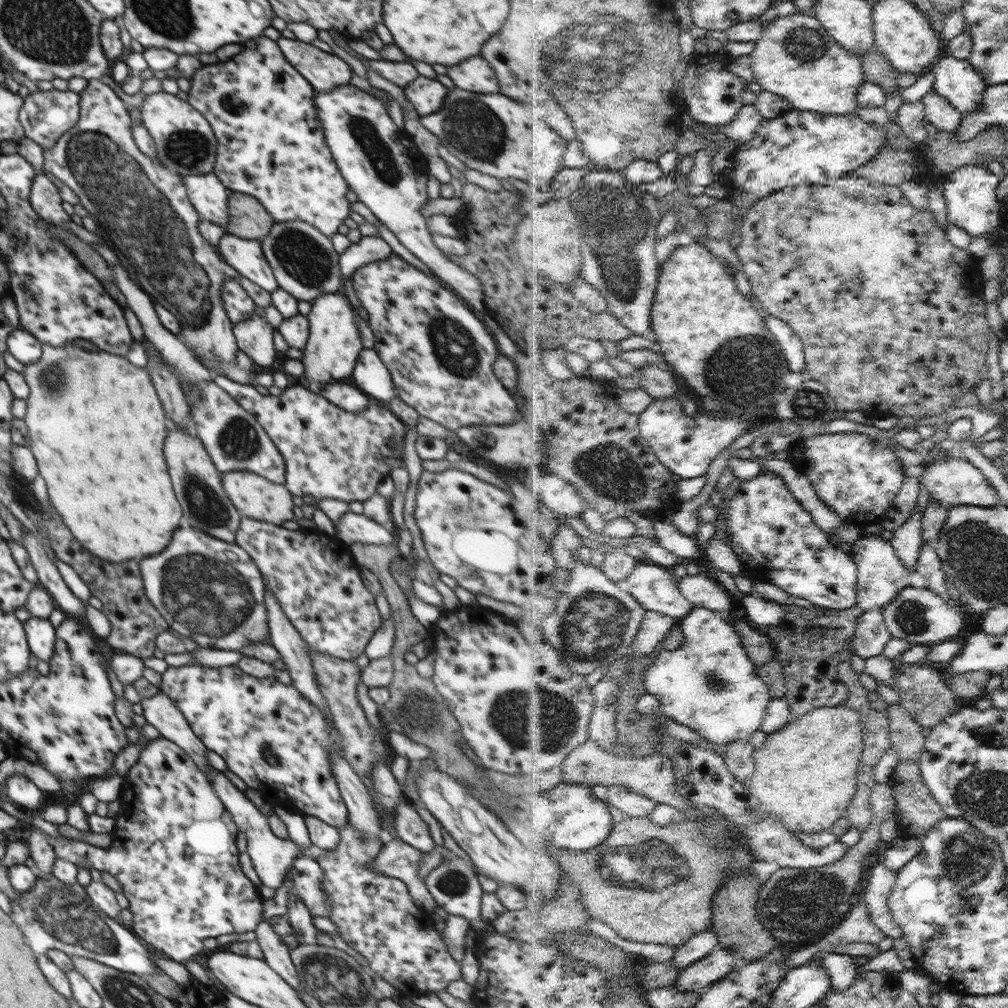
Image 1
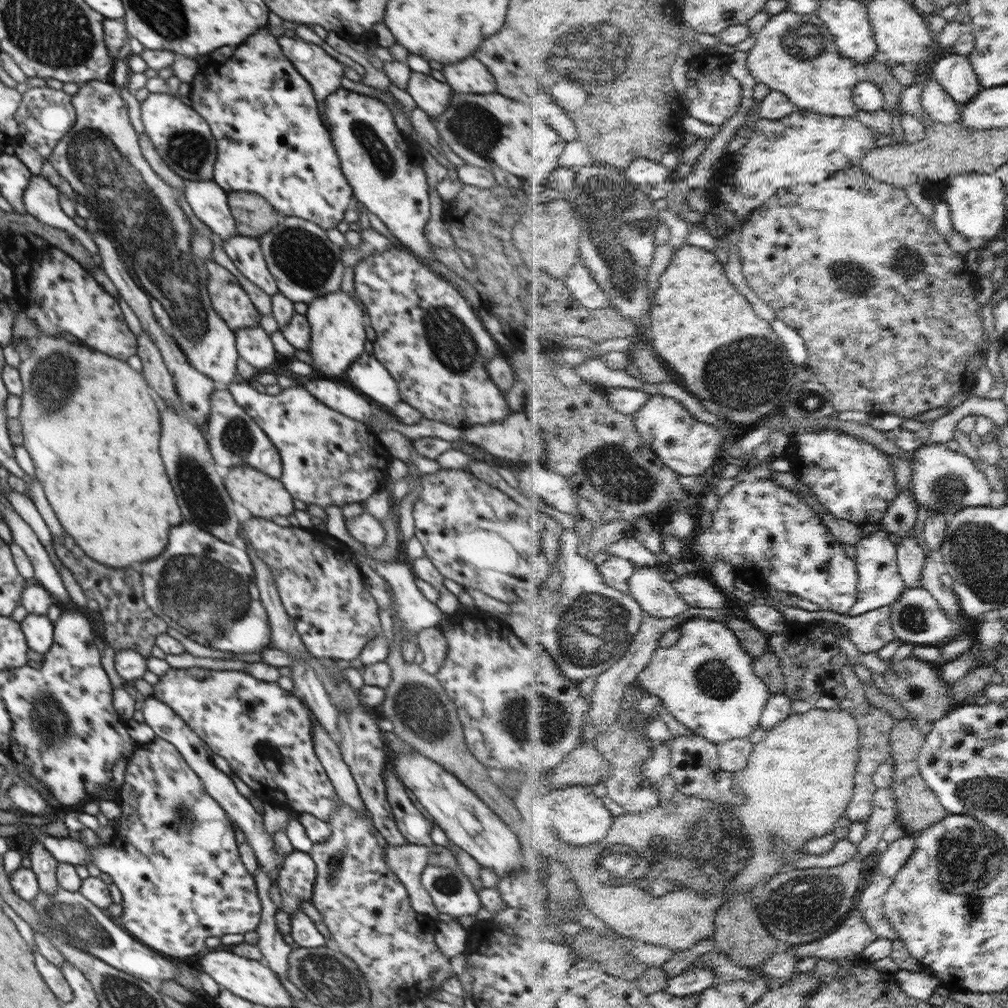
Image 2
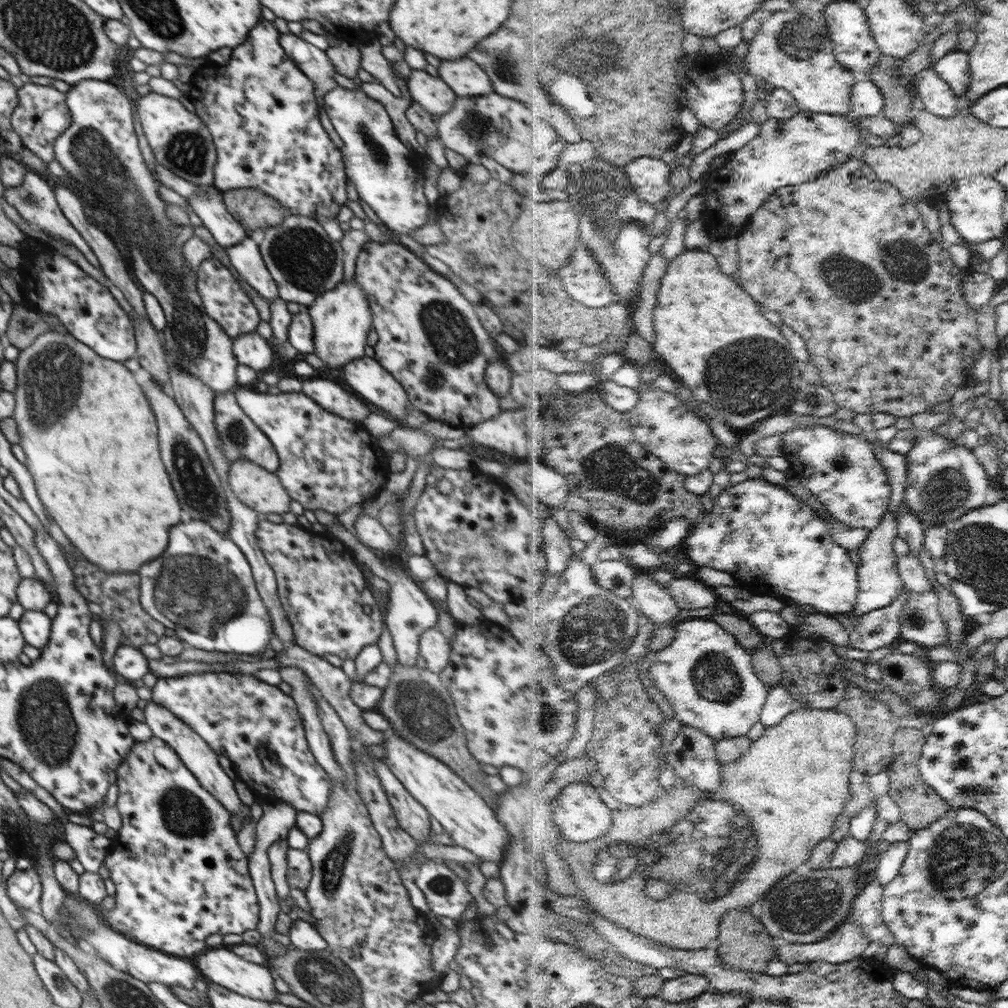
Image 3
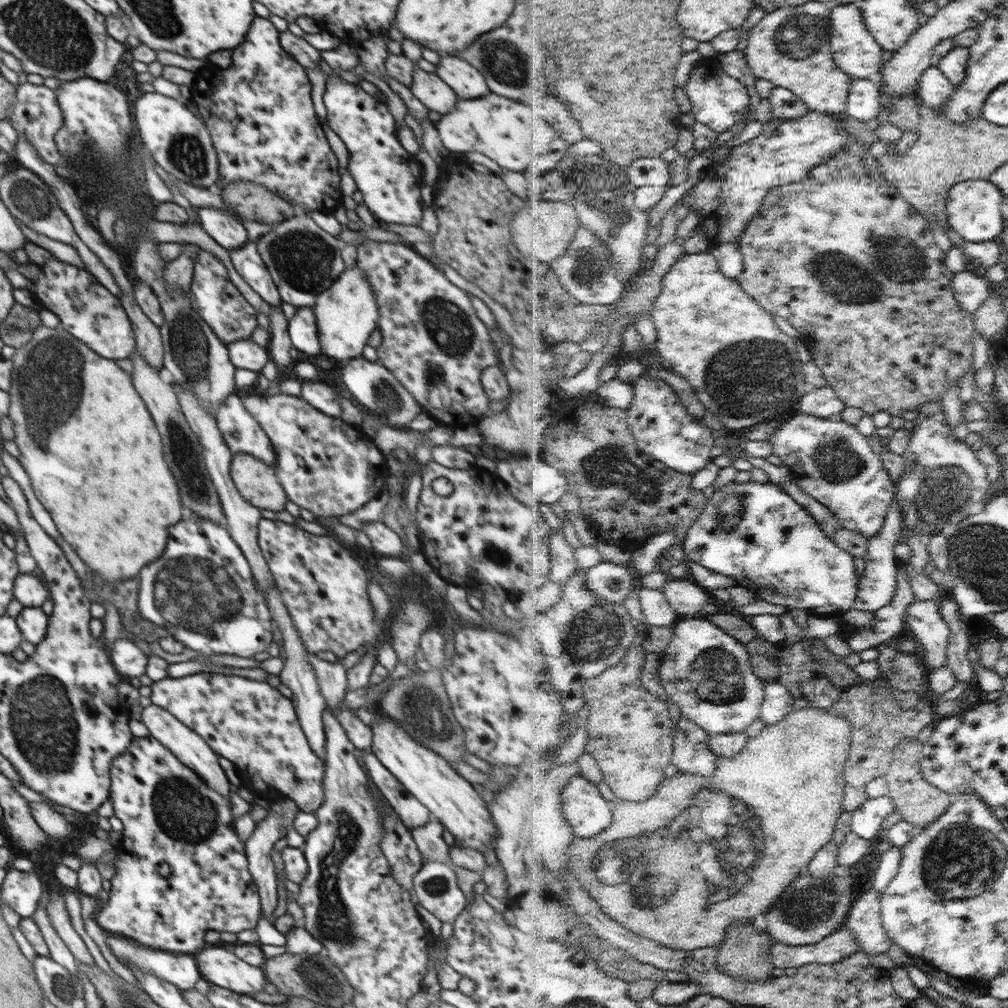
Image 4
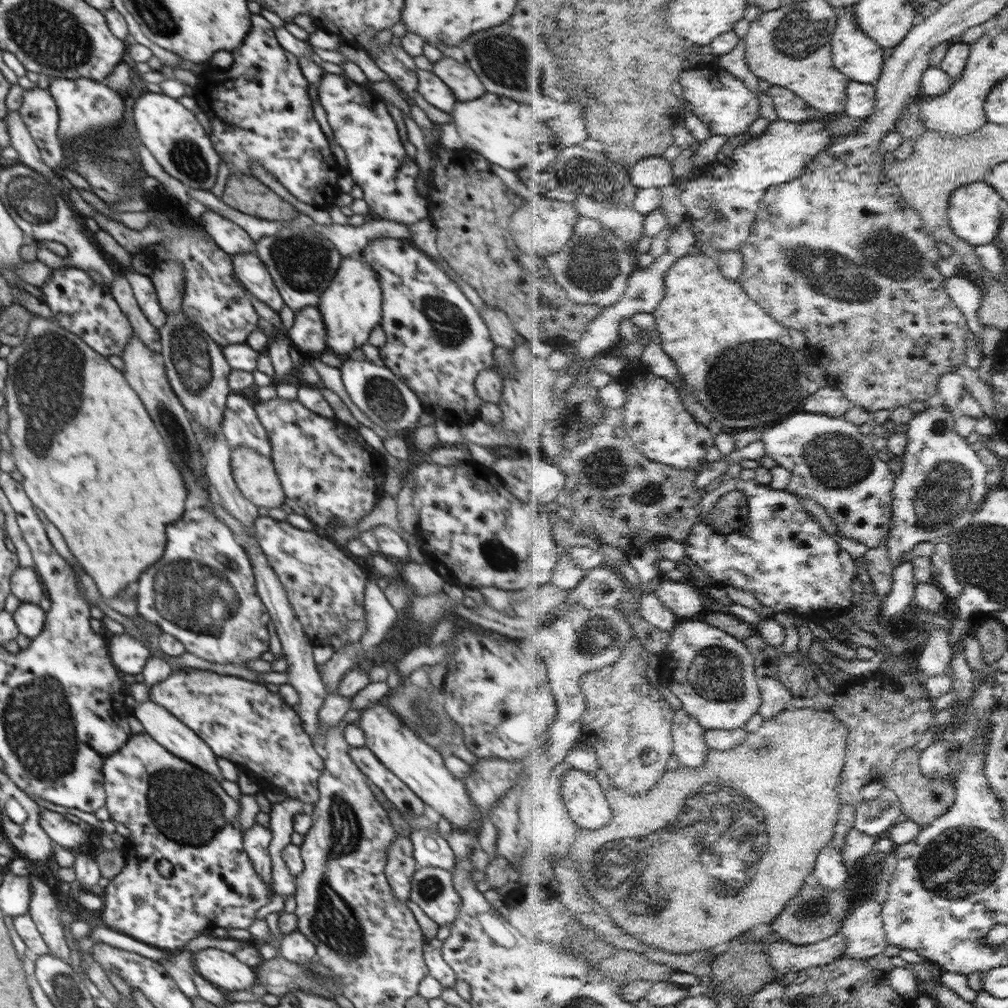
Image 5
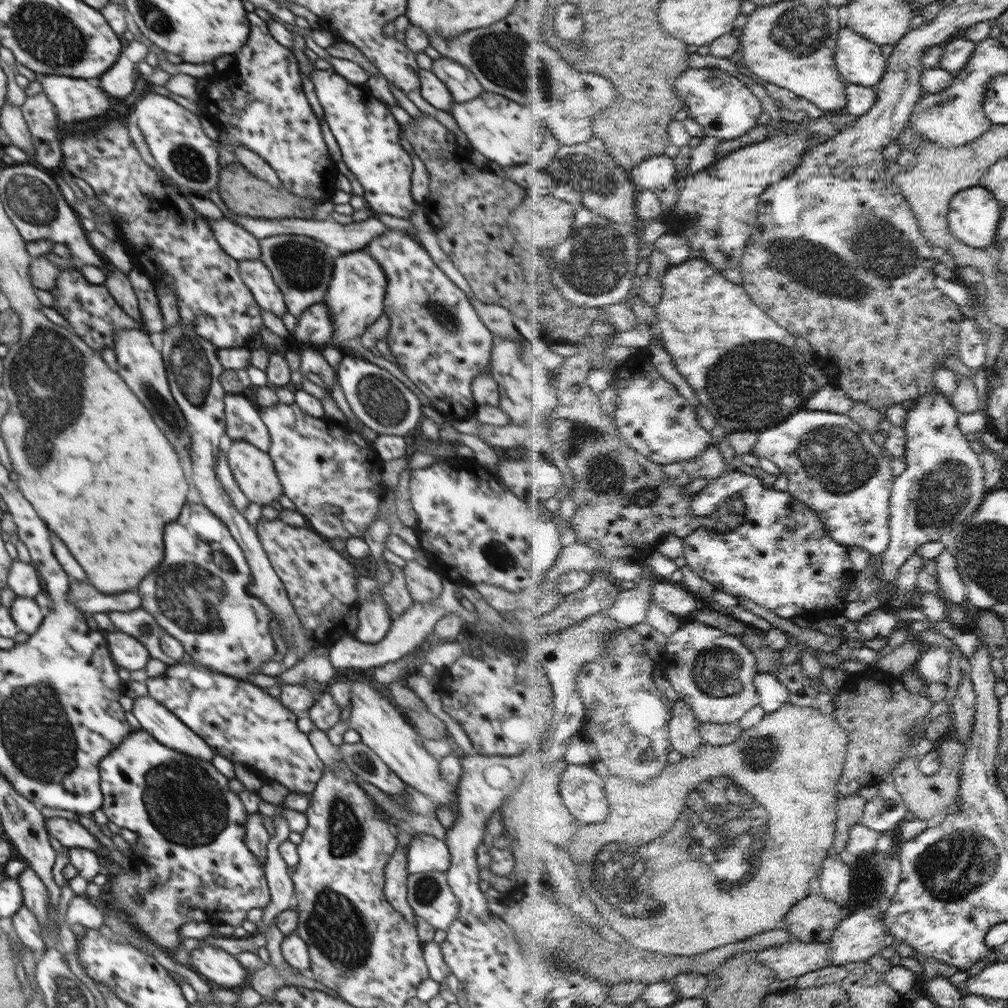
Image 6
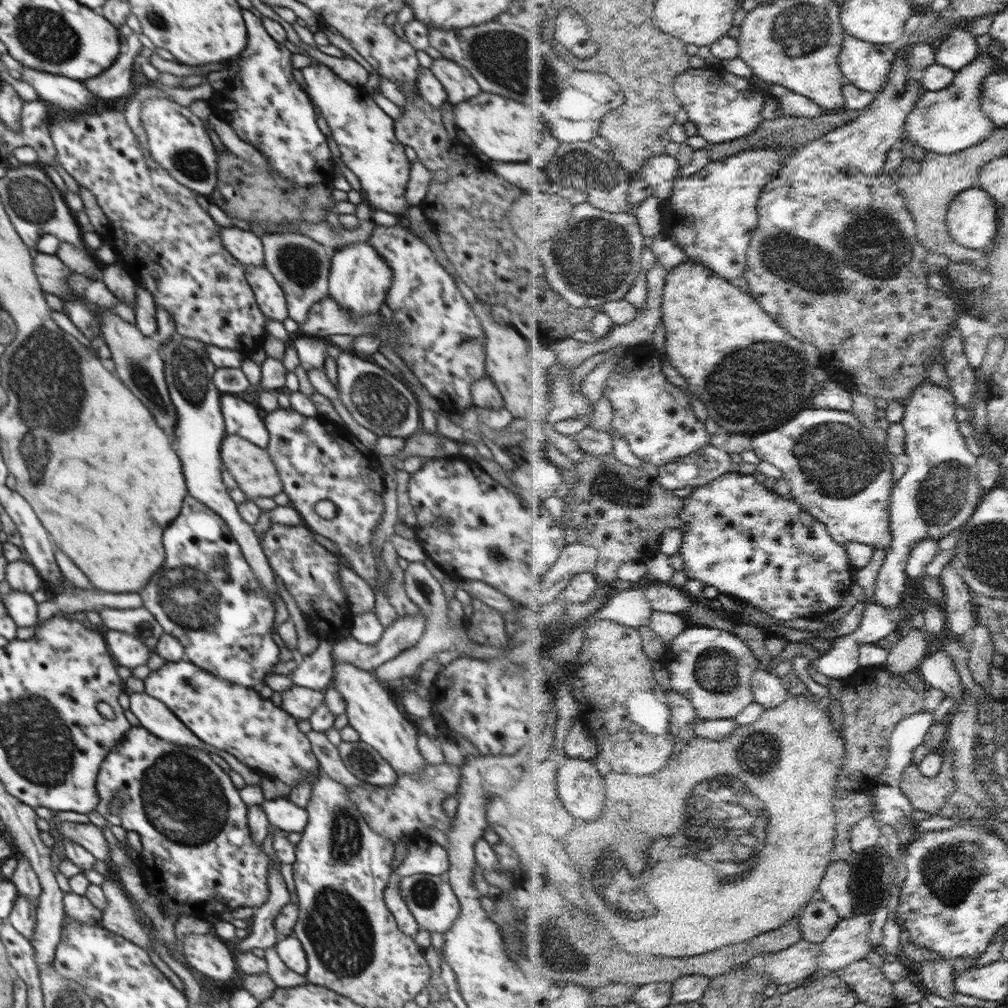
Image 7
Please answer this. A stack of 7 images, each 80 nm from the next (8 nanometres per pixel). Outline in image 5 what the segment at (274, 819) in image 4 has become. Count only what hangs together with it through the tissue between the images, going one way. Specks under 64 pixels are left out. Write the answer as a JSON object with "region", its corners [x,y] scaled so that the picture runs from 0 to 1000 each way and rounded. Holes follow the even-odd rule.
{"region":[[[254,816],[248,823],[241,826],[242,844],[246,847],[252,864],[262,873],[262,878],[270,880],[270,853],[267,847],[267,838],[270,836],[270,821]]]}

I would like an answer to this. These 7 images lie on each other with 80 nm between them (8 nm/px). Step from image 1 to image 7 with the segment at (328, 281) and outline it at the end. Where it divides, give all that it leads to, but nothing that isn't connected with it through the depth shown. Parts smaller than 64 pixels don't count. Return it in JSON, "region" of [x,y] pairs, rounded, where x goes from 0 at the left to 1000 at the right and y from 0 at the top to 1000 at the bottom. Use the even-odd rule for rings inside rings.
{"region":[[[266,231],[259,234],[262,263],[271,272],[283,292],[287,313],[300,321],[307,306],[326,294],[326,270],[329,250],[325,252],[320,242],[298,231]]]}

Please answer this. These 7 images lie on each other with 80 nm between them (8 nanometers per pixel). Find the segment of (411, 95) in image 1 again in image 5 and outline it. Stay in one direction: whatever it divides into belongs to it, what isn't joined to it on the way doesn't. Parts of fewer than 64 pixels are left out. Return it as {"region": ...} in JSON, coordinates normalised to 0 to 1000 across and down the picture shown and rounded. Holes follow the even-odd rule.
{"region":[[[414,69],[414,90],[425,103],[446,112],[450,107],[452,97],[447,87],[437,79],[429,70]]]}

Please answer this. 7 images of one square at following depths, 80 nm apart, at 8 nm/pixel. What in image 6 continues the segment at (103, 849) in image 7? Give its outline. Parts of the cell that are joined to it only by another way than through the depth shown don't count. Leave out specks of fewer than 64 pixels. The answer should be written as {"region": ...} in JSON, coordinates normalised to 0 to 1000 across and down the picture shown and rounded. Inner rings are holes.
{"region":[[[52,810],[52,812],[45,813],[45,822],[68,843],[78,840],[95,845],[101,838],[97,832],[89,827],[87,822],[78,815],[69,813]]]}

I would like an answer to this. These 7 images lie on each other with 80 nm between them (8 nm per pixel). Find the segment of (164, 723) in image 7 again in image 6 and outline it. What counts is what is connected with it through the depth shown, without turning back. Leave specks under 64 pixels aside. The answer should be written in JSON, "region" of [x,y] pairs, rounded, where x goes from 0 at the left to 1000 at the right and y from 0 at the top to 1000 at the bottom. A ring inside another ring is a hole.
{"region":[[[133,690],[130,706],[139,715],[140,722],[159,738],[181,748],[210,756],[214,747],[211,742],[151,691]]]}

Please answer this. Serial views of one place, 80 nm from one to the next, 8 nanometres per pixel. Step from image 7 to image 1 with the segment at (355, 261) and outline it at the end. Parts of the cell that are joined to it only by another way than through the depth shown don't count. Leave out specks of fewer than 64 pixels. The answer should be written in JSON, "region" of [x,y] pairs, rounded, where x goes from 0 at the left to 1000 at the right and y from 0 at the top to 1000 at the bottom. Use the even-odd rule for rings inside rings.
{"region":[[[335,290],[318,292],[309,299],[310,306],[304,315],[307,319],[307,332],[300,348],[302,373],[308,386],[314,389],[324,382],[338,380],[341,375],[349,372],[356,355],[356,349],[361,345],[355,329],[354,309],[346,301],[345,296]]]}

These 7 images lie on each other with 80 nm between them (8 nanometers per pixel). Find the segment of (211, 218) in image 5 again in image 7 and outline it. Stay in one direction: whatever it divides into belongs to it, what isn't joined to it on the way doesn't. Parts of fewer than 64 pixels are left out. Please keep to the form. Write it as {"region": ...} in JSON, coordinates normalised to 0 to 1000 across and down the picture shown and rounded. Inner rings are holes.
{"region":[[[219,225],[217,228],[223,247],[236,260],[251,265],[262,263],[261,240],[259,235],[250,229],[243,229],[236,225]]]}

